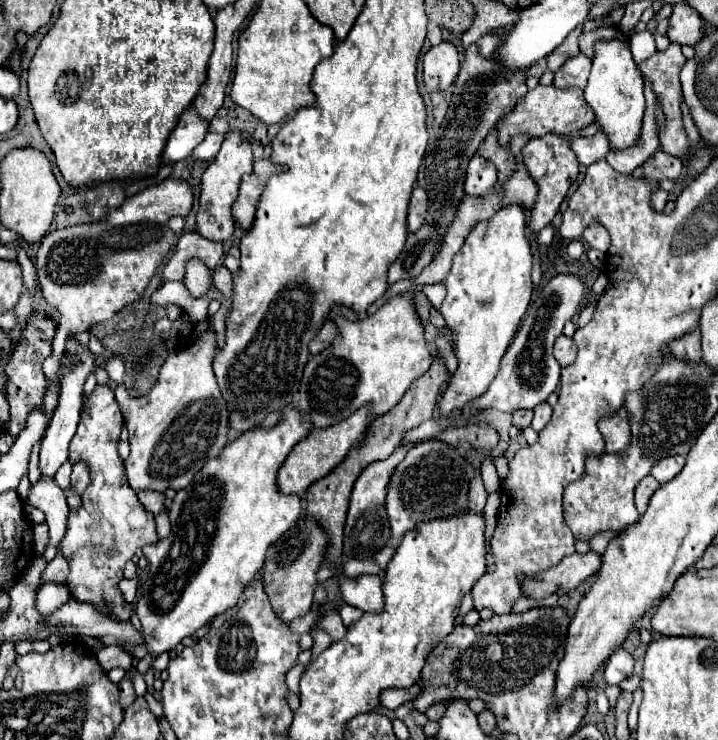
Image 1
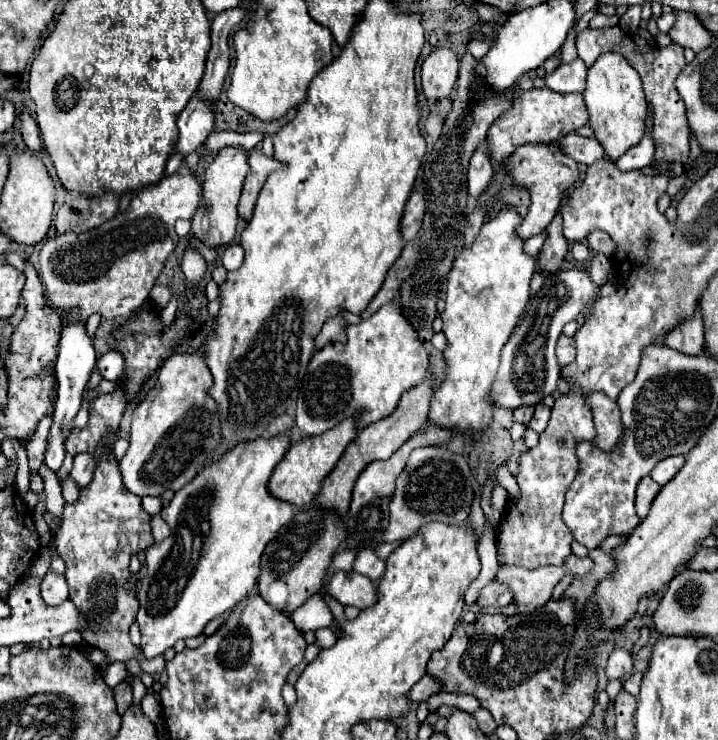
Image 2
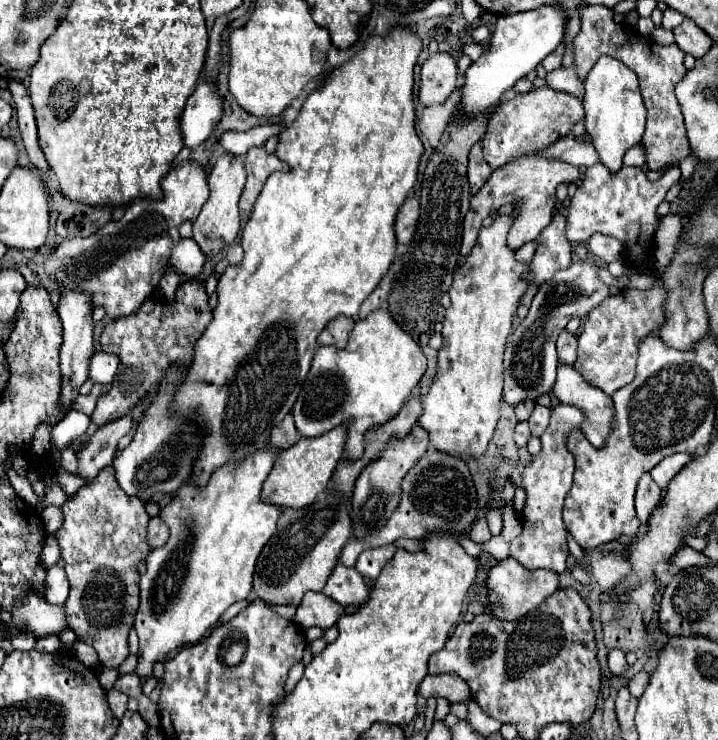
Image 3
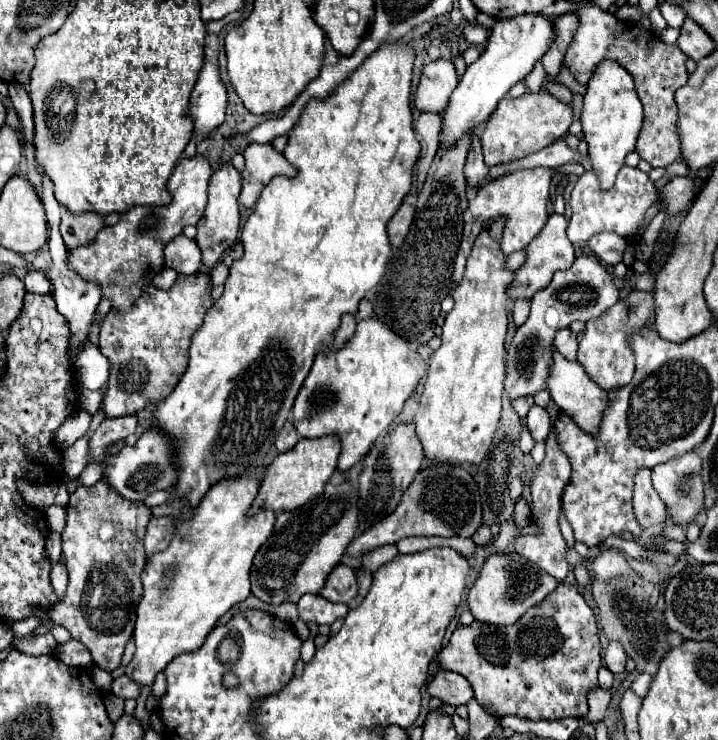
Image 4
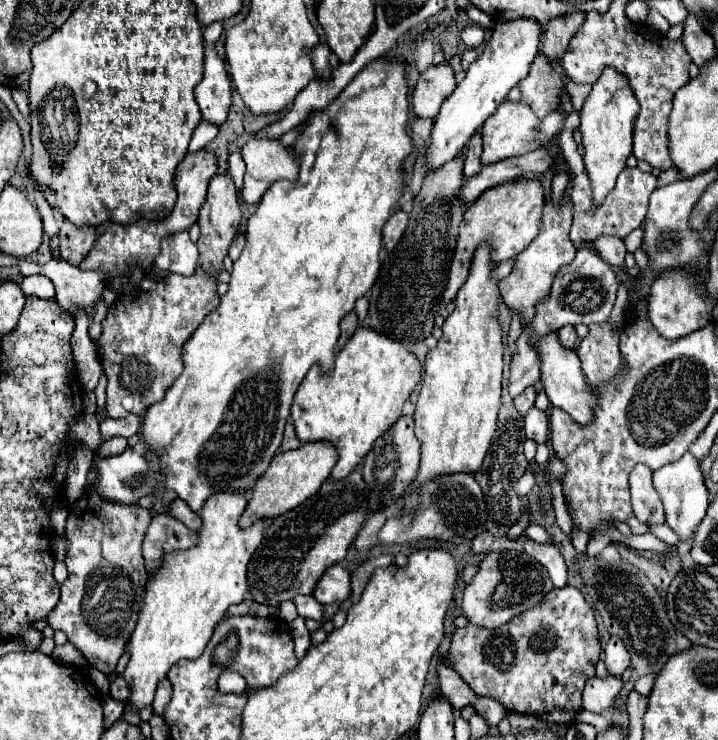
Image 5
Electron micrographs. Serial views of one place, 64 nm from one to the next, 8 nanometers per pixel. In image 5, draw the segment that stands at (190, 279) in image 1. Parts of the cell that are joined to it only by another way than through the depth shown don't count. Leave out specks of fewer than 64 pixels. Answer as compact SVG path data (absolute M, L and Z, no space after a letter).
M188 230L176 232L162 240L160 254L154 260L152 272L172 272L182 276L192 276L198 266L198 248L190 240Z

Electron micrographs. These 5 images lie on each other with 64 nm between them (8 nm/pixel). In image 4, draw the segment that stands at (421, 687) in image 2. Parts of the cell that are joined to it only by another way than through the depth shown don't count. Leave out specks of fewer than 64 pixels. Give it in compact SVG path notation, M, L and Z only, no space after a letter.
M438 670L434 680L428 684L428 694L434 698L440 698L442 702L450 706L468 704L474 698L474 692L468 684L468 680L456 672Z

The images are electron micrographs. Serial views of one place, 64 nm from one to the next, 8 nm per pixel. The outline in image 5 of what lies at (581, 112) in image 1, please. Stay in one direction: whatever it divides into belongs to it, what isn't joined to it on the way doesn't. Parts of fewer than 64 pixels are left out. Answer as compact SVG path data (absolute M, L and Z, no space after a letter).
M502 102L500 108L482 124L482 140L484 140L484 150L482 150L482 162L484 164L494 164L500 160L506 160L510 156L522 156L530 150L540 148L544 142L554 140L560 130L564 128L566 112L552 112L544 120L538 120L536 114L522 102Z

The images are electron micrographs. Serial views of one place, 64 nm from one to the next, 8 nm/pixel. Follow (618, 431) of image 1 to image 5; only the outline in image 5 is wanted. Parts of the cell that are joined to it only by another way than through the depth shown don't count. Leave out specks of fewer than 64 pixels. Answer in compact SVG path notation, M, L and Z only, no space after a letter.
M550 332L546 336L534 336L532 334L528 344L536 346L534 350L538 350L542 384L544 384L544 392L546 392L550 404L568 412L578 424L588 424L592 420L592 406L596 404L596 396L594 396L592 388L588 386L588 382L584 380L580 360L576 358L576 352L568 350L560 344L558 332Z

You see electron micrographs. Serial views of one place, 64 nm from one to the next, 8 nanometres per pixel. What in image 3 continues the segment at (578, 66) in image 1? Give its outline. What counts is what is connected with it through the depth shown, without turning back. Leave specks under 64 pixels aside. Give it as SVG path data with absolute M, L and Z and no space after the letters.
M558 68L550 74L546 74L546 82L548 82L548 87L553 90L566 92L571 95L575 95L580 100L584 96L584 81L580 80L574 72L576 68Z

